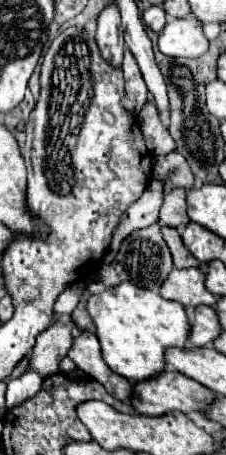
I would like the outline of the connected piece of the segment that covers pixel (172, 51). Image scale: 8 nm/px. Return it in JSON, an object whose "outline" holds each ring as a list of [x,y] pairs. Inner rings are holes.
{"outline":[[[189,16],[167,22],[159,34],[159,50],[171,58],[199,58],[209,50],[209,40],[203,34],[203,24]]]}

